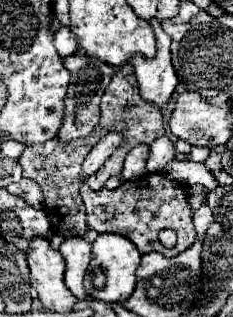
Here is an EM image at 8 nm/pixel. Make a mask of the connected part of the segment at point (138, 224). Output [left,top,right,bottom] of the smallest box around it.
[80,172,196,258]

